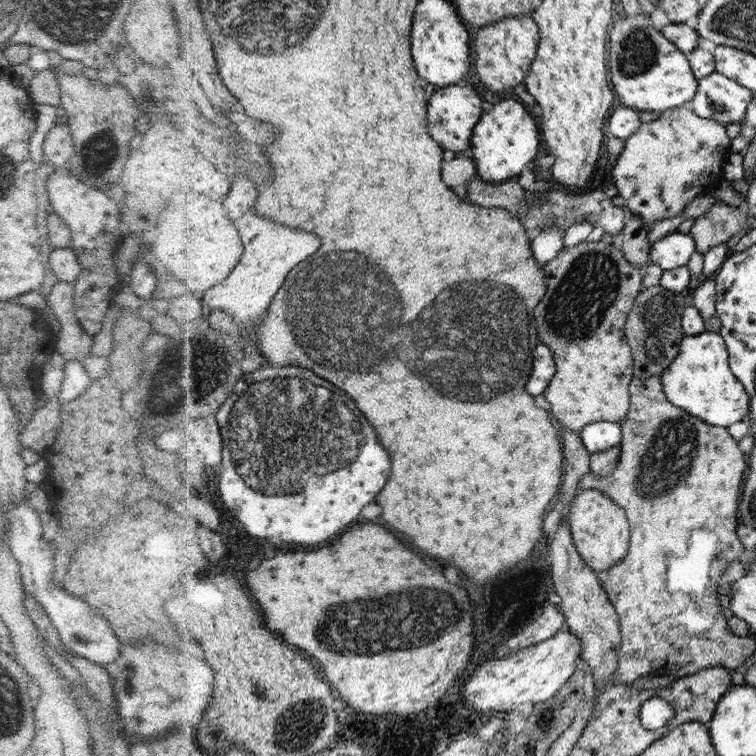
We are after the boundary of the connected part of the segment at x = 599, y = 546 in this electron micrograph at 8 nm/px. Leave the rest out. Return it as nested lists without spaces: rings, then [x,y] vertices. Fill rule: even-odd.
[[[600,490],[580,491],[571,502],[567,522],[574,546],[594,572],[608,570],[626,556],[629,546],[630,525],[626,512]]]

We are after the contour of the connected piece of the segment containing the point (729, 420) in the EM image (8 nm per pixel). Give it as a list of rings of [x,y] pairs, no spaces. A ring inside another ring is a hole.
[[[716,331],[687,335],[674,362],[660,375],[669,402],[714,426],[730,426],[751,412],[752,398],[729,366],[725,339]]]

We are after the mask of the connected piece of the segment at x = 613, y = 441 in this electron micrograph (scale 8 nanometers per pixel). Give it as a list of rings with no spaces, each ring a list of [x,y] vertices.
[[[593,422],[580,432],[582,445],[590,453],[602,452],[621,445],[621,424],[618,422]]]

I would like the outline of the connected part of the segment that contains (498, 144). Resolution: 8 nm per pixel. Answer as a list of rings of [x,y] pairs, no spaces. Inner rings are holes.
[[[502,100],[494,104],[494,108],[481,116],[473,130],[470,145],[473,163],[476,165],[477,175],[486,182],[498,182],[498,180],[512,180],[512,176],[520,175],[520,172],[530,164],[530,160],[536,159],[540,150],[540,134],[534,118],[526,112],[526,108],[516,100]]]

